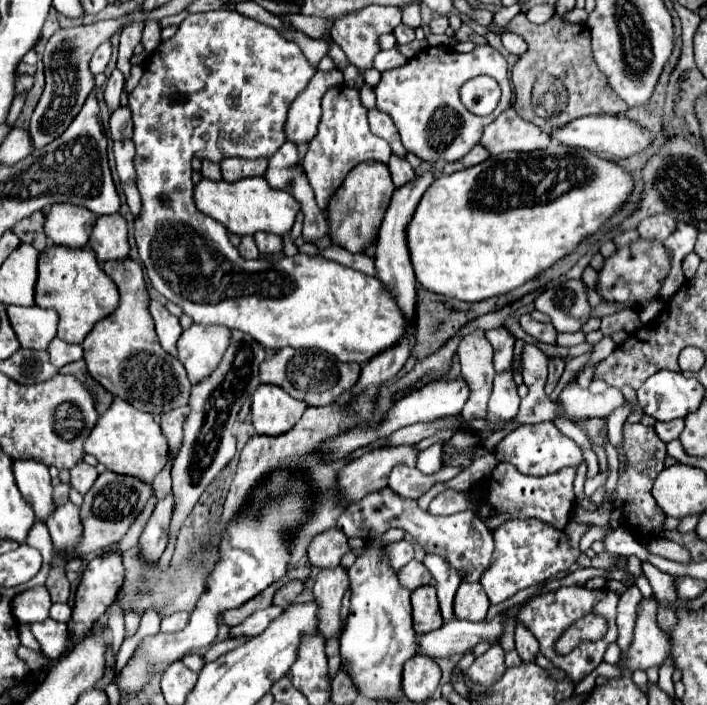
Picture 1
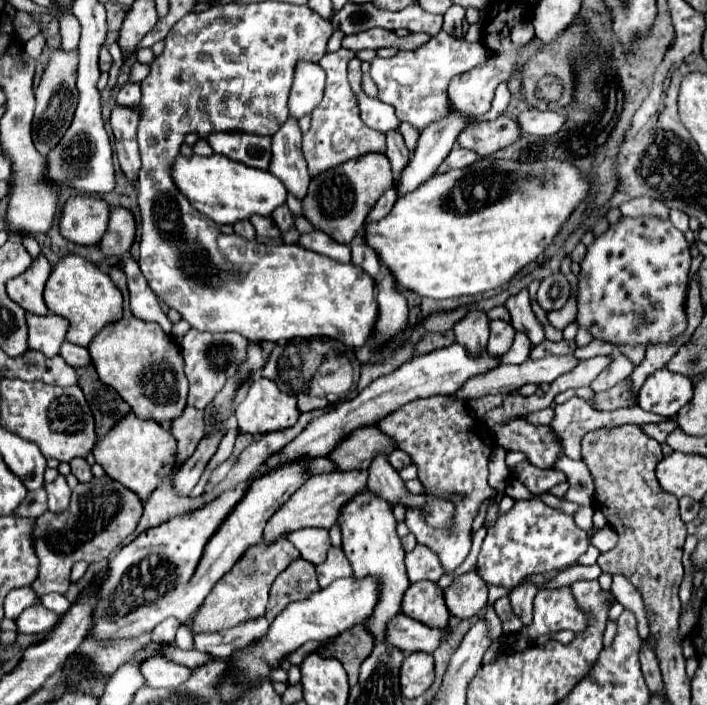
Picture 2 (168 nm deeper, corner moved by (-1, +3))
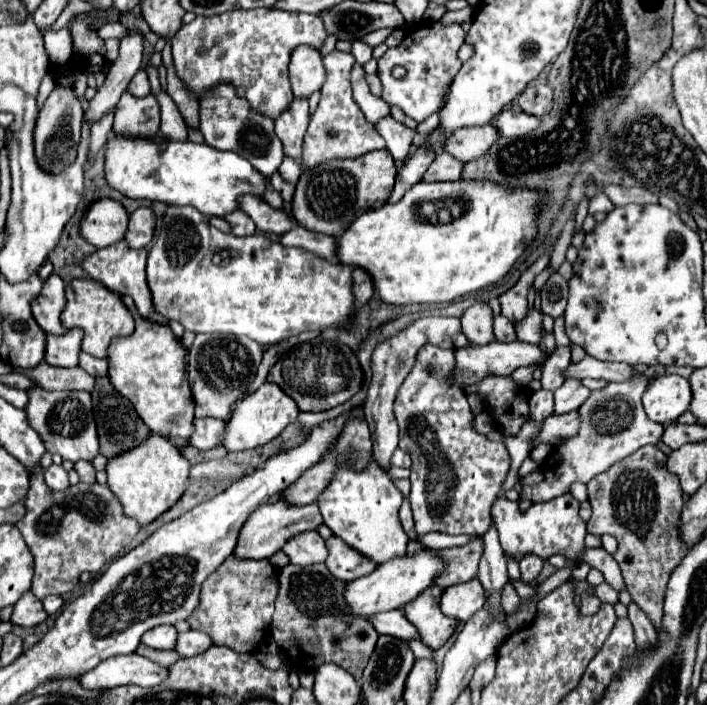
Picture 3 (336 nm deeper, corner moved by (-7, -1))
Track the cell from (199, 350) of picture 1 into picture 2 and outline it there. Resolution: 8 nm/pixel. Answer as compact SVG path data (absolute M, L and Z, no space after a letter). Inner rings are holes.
M191 328L183 340L181 340L181 354L185 360L185 376L189 380L189 400L187 406L197 406L203 410L211 400L217 390L225 384L225 378L231 378L237 370L237 362L245 358L245 346L249 344L247 338L235 332L225 332L225 334L211 334L211 332L199 332Z

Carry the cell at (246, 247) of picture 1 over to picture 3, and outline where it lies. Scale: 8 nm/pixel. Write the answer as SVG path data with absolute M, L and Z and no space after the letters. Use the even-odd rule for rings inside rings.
M233 210L233 212L225 214L223 220L229 222L231 234L235 234L235 236L251 236L251 234L255 234L255 224L251 222L251 218L247 218L247 214L243 214L243 210Z

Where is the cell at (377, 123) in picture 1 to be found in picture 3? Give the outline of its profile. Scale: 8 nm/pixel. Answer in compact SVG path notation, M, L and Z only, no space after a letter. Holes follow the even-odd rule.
M355 64L351 68L351 86L353 86L353 98L359 104L359 108L363 110L365 118L375 124L379 118L389 114L389 104L383 102L383 98L377 98L369 92L369 86L365 82L365 70L363 66Z

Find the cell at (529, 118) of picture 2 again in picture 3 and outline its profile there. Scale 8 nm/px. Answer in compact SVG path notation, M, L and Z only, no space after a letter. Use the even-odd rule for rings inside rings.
M503 110L493 120L493 126L499 130L501 136L521 136L535 130L535 126L539 126L539 118L521 110Z

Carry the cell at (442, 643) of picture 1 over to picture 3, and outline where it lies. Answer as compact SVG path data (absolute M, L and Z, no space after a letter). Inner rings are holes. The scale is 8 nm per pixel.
M403 608L389 610L389 612L381 612L381 614L373 614L373 616L369 616L369 622L373 624L373 628L379 634L387 634L387 636L403 638L403 640L419 638L417 628L405 618Z

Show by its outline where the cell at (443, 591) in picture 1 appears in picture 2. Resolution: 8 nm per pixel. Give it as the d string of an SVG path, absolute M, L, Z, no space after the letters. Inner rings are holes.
M451 396L409 402L409 406L401 406L401 410L383 418L379 428L385 430L385 434L393 434L393 438L397 438L397 448L411 456L413 464L419 468L417 478L423 482L427 492L451 498L457 504L457 526L453 526L453 530L433 530L425 526L421 514L411 510L405 516L405 524L415 534L417 544L435 552L445 574L453 574L471 550L471 524L477 516L479 504L487 496L495 494L487 484L487 464L493 448L489 428L481 420L471 418L467 406L455 402Z

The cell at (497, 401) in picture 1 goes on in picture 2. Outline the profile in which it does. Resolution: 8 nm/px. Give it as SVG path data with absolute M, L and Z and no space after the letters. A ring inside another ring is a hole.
M517 332L513 346L499 360L501 360L501 364L523 364L529 358L529 350L531 350L529 338L525 338L525 334Z

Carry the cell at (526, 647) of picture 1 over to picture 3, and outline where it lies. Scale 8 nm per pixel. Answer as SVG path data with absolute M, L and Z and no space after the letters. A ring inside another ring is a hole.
M525 554L519 562L521 566L521 580L523 582L531 582L537 578L537 574L543 568L543 558L539 558L537 554Z

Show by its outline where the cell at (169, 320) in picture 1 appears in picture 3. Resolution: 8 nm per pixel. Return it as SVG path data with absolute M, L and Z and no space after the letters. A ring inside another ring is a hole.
M121 240L113 246L95 250L93 254L85 256L81 262L81 268L85 270L85 274L91 280L101 282L113 294L131 296L139 314L149 314L149 312L153 312L153 306L151 306L151 292L149 292L147 278L145 278L145 262L147 262L147 250L145 248L133 250L133 248L129 248L129 244L125 240Z

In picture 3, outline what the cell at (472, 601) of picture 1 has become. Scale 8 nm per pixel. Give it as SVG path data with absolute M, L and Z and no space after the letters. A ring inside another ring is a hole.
M473 578L471 582L449 586L443 590L441 596L441 612L449 618L467 622L477 610L483 608L487 596L479 582L479 578Z

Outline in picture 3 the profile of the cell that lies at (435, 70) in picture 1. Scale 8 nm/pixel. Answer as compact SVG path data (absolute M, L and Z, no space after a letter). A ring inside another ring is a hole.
M421 20L413 24L399 46L389 48L379 58L379 78L383 82L383 94L381 98L389 104L399 106L407 116L411 116L415 122L423 122L427 116L439 110L443 94L447 86L453 82L455 74L459 72L459 58L457 52L461 44L465 42L465 32L459 24L441 24L433 20ZM395 64L401 64L407 68L407 76L403 80L395 80L391 76L391 68Z

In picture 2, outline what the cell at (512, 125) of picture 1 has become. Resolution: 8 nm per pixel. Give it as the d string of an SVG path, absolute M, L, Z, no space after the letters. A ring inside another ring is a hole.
M501 114L491 122L479 122L477 126L467 126L459 134L457 144L461 148L477 152L479 156L491 156L497 150L511 146L519 138L521 138L521 128L517 120L507 114Z

